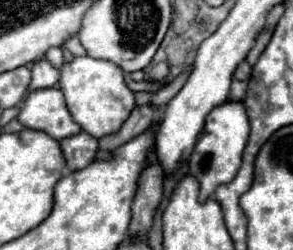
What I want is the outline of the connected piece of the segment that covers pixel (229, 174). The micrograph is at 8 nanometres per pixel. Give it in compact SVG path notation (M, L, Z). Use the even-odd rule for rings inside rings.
M225 102L209 112L209 116L205 118L203 134L199 136L195 150L189 158L189 174L195 176L195 180L201 186L199 202L207 202L219 184L227 184L235 178L241 166L241 154L245 150L247 138L249 138L249 120L241 102Z

